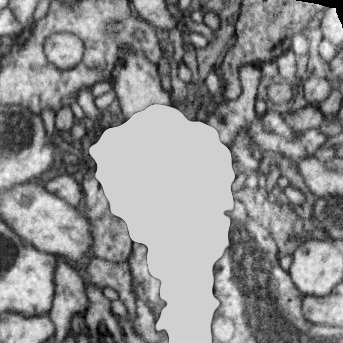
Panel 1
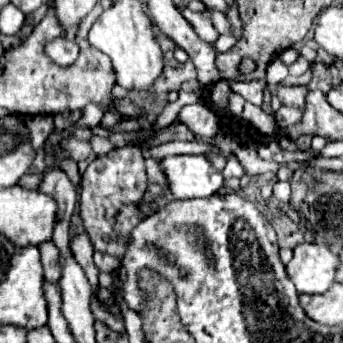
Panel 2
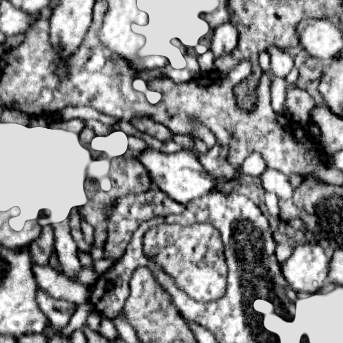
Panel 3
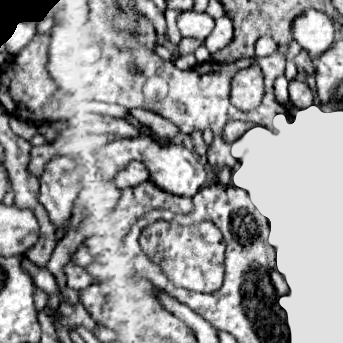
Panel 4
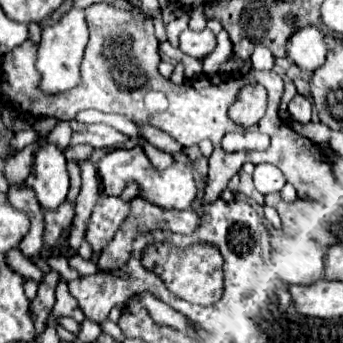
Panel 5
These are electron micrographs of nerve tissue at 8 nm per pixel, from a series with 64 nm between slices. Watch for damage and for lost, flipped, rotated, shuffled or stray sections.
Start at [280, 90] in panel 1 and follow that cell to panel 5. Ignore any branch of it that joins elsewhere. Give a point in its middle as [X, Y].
[299, 109]

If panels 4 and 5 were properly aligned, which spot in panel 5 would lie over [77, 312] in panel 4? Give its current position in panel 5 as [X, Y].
[71, 309]

